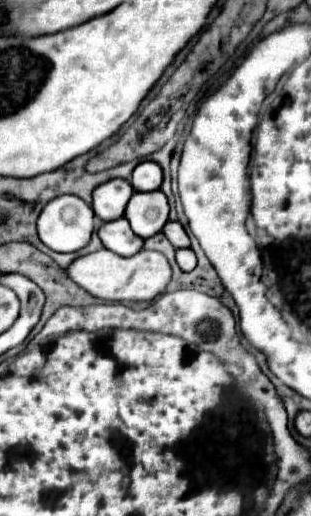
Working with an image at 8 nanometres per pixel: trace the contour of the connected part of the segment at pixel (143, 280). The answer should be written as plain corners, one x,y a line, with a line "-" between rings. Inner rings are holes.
106,248
76,258
66,268
66,274
72,282
76,282
88,294
102,298
102,300
110,300
110,302
126,302
126,300
150,302
158,294
164,292
166,284
172,278
170,264
168,264
166,256
160,252
140,250
138,254
134,254
130,258
122,258
122,256
118,256

